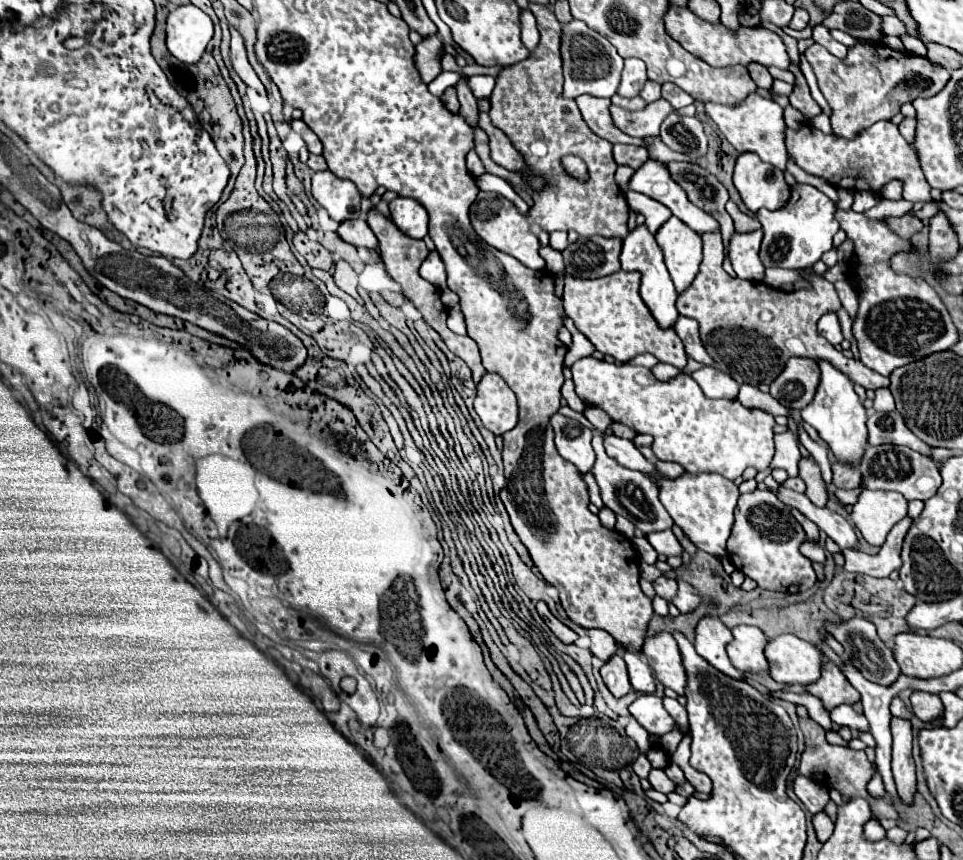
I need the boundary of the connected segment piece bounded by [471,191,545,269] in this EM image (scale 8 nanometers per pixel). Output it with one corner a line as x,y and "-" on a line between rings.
479,191
477,199
471,205
471,223
473,223
473,229
477,231
477,235
483,241
487,241
491,247
505,251
507,255
515,257
517,261
521,261
529,269
543,269
545,267
545,261
539,255
539,239
537,239
537,235
533,235
529,221
505,197
497,195
497,193

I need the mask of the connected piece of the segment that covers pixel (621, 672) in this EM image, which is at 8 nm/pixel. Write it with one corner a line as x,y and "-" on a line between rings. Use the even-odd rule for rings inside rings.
615,653
603,667
603,681
607,685
607,689
615,695
615,697
623,697
631,691
631,683
629,683
629,675
627,675
627,665
623,661
623,657
619,653

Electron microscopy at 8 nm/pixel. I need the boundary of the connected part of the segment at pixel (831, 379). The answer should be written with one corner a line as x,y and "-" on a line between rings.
817,359
817,365
821,369
817,393
815,393
813,401
805,409
799,411
801,419
817,429
821,439
831,447
831,451
837,455
839,461
843,461
847,465
857,465
867,447
865,407
861,405
857,393
853,391
853,381
849,377
845,377
845,373
835,369
829,361

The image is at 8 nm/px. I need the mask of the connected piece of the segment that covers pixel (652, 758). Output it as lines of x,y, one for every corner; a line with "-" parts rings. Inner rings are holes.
651,747
647,753
647,759
655,769
665,769
669,765
669,753
663,751
661,747

